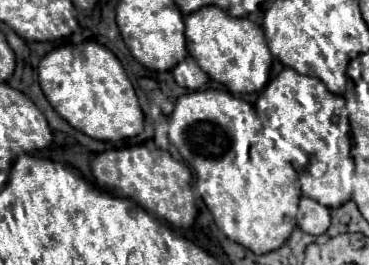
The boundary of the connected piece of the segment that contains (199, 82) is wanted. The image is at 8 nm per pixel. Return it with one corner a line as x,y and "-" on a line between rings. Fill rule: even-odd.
185,57
185,59
173,69
173,77
175,77
175,81
177,81
179,87
191,89
191,91
201,89
201,87
209,81
207,73
203,73
203,71
199,69
199,65
195,63
193,57

